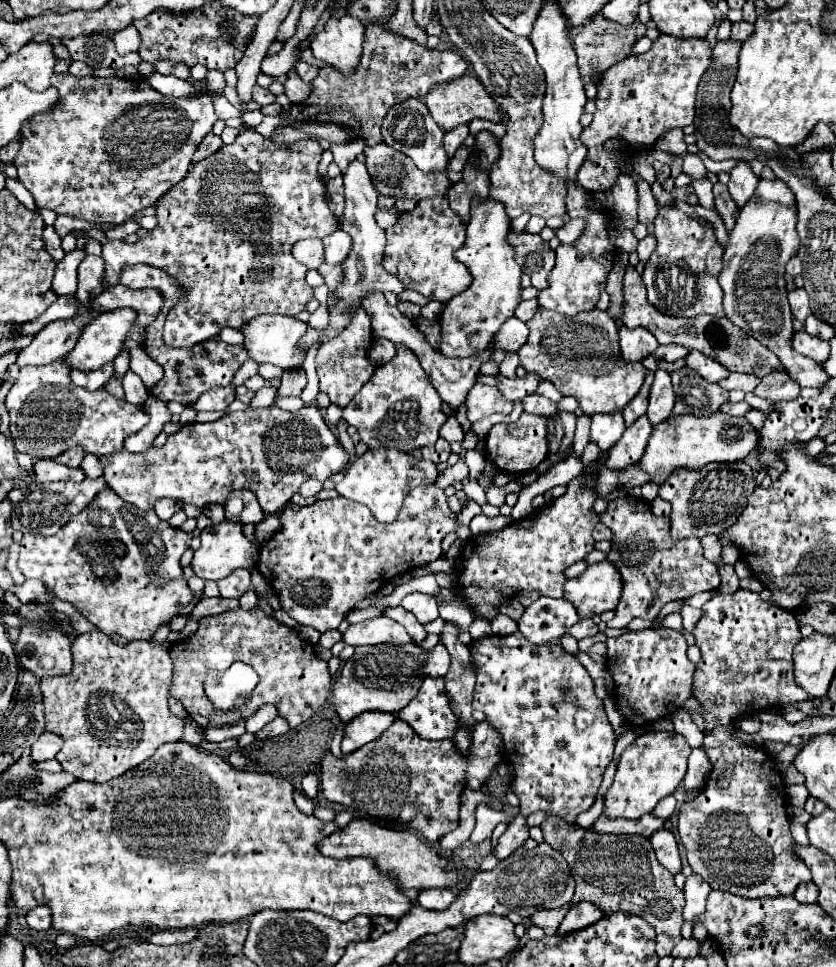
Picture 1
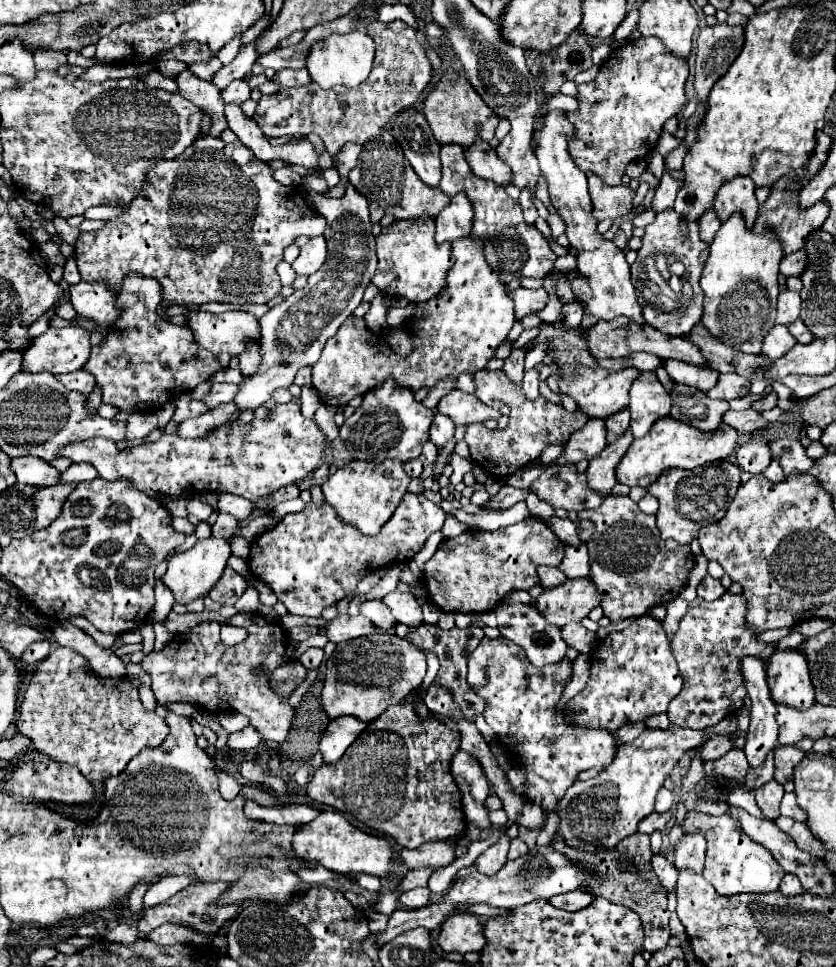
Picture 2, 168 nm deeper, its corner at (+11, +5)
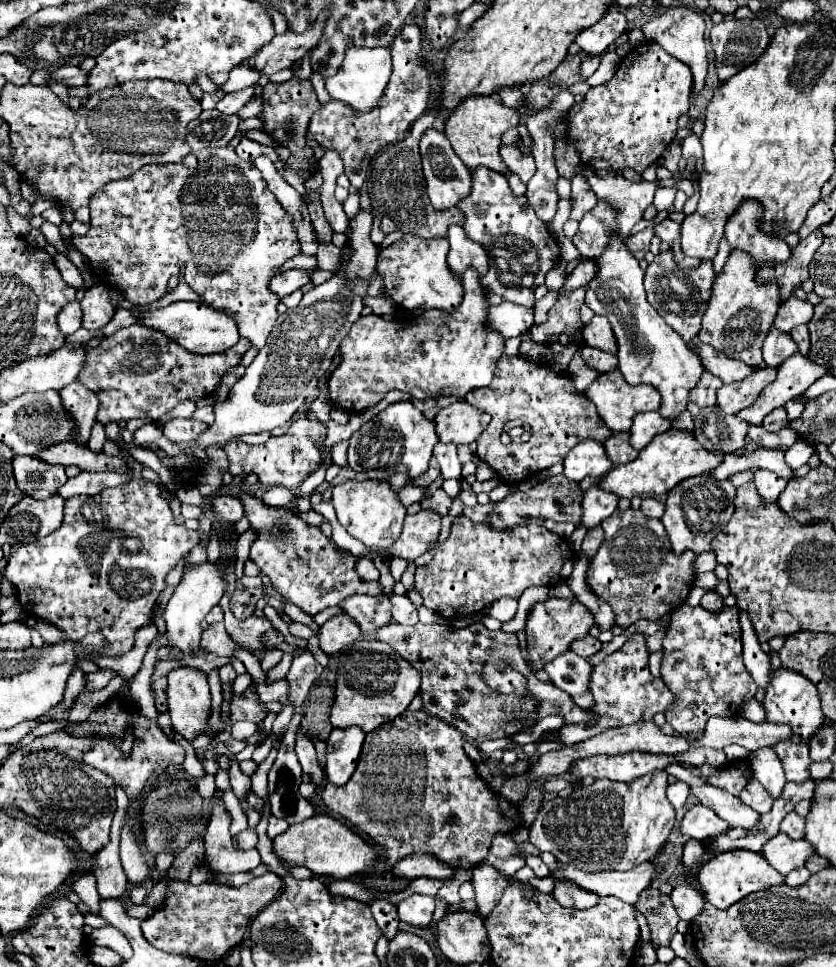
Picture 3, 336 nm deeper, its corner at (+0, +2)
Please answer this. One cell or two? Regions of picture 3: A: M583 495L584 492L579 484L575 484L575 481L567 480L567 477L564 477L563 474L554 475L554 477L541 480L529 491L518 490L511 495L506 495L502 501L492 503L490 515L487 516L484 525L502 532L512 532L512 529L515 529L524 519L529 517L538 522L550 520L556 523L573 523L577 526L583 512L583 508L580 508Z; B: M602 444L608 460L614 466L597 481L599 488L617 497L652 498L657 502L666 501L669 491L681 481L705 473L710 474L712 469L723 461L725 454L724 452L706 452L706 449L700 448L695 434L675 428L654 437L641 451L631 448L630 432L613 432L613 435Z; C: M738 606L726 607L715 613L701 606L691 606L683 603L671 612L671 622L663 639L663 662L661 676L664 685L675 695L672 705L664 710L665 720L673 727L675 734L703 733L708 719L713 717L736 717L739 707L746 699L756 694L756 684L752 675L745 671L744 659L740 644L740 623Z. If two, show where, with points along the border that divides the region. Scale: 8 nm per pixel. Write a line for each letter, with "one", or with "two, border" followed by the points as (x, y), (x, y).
A: one
B: two, border (638, 451), (633, 460), (614, 466)
C: one

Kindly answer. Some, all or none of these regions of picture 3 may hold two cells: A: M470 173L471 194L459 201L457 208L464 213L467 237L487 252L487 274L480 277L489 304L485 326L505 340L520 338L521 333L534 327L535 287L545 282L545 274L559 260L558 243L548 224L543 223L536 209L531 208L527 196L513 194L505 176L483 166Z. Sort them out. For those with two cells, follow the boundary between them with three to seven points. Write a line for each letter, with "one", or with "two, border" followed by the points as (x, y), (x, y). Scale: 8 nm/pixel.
A: two, border (489, 305), (509, 300), (531, 308)

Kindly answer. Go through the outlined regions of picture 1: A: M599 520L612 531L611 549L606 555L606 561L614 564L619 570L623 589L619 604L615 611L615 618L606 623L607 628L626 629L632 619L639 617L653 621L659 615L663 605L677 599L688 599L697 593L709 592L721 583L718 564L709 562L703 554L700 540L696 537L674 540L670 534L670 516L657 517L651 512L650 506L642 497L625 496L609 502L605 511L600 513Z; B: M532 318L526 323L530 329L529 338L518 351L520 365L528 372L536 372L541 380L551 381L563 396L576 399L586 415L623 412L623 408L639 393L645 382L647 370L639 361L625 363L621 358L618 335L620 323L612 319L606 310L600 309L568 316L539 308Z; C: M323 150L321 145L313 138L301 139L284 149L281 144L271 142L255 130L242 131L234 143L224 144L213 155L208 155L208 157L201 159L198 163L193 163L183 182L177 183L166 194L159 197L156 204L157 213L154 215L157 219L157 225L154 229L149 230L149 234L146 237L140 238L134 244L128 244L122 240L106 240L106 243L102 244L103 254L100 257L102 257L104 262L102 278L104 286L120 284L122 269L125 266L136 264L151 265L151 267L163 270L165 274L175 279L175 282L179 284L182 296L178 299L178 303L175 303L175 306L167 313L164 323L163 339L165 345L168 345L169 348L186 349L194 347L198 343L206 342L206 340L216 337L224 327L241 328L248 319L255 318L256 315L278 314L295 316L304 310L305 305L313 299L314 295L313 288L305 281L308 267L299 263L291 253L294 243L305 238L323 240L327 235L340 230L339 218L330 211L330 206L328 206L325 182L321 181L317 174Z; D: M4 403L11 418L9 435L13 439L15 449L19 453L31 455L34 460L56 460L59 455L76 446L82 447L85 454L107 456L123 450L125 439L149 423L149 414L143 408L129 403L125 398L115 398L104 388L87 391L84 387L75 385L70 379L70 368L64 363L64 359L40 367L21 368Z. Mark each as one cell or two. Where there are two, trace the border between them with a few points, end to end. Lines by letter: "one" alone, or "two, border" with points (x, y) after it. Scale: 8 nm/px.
A: one
B: one
C: one
D: one

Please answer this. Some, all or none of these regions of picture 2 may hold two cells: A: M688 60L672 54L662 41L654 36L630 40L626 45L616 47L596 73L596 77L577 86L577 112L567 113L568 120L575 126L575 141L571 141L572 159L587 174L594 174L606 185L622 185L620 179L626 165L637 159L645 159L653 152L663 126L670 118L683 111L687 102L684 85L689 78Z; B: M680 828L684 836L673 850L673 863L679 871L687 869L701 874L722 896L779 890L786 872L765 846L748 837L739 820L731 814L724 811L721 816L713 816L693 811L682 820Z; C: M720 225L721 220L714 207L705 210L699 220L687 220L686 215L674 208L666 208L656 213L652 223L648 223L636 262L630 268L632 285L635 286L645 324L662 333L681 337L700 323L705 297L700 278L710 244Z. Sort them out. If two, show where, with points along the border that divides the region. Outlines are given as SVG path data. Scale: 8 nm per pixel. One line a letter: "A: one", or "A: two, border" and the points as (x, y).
A: one
B: two, border (684, 835), (698, 833), (706, 842), (701, 873)
C: two, border (699, 220), (700, 236), (709, 244)

